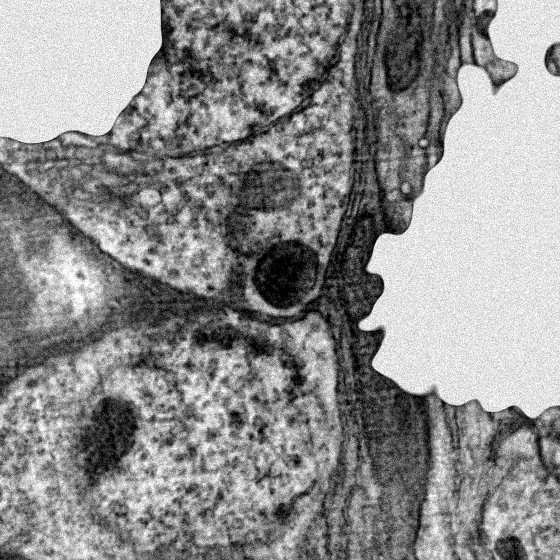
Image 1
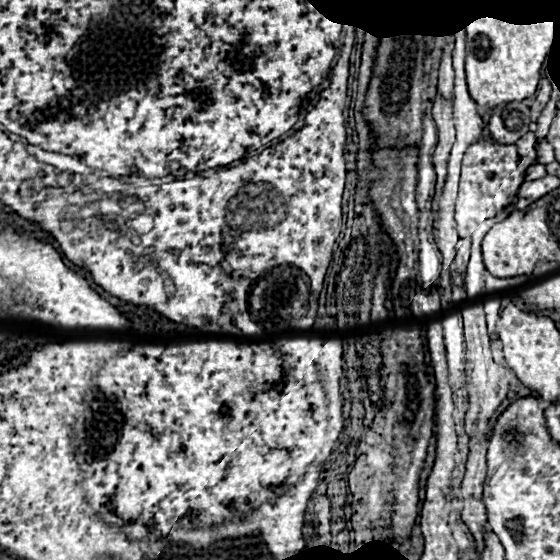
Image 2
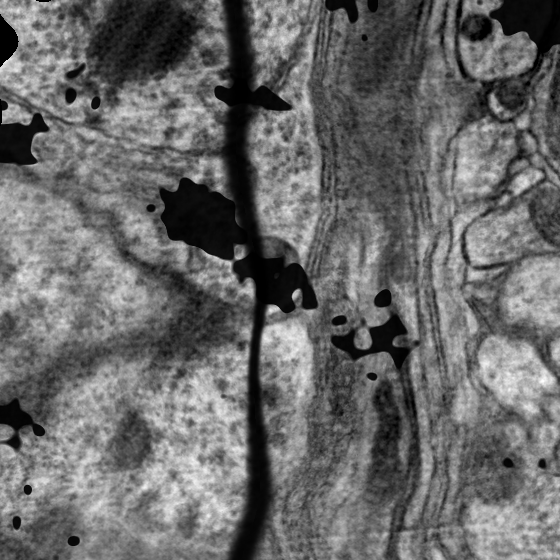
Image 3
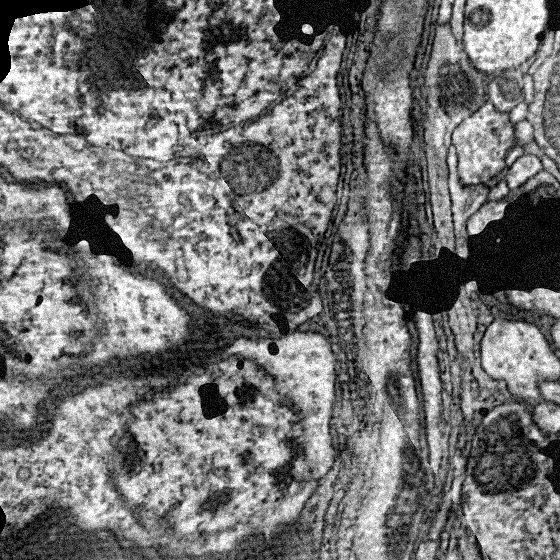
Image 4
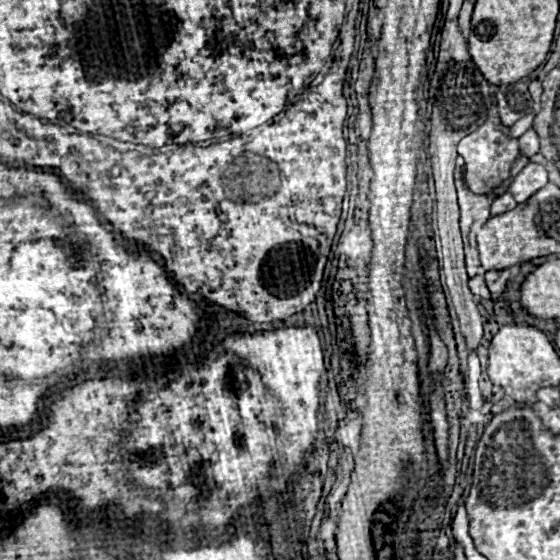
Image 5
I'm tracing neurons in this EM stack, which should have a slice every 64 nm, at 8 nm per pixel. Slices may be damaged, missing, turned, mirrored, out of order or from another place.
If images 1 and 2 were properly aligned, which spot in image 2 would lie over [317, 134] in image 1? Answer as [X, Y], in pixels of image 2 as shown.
[310, 156]

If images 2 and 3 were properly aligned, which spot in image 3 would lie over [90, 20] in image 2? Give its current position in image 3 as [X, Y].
[116, 1]

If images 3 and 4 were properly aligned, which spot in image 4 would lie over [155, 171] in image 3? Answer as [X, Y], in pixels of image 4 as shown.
[136, 181]

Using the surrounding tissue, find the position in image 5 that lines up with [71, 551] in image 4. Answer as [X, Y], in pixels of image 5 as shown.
[64, 540]

